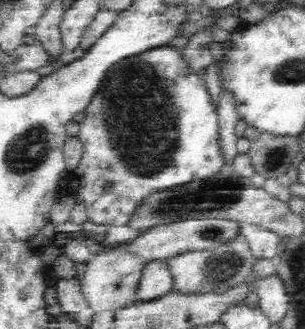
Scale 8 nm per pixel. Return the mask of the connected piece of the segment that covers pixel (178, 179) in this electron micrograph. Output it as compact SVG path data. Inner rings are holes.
M166 44L145 52L133 55L132 57L122 58L117 62L105 76L99 90L93 95L90 103L86 108L86 116L81 122L78 138L84 147L83 155L79 165L69 172L67 177L68 186L59 193L63 196L73 196L76 203L83 204L86 209L87 220L96 224L109 224L113 226L129 225L133 216L141 206L146 204L146 201L153 193L168 192L178 187L189 186L195 181L203 181L213 178L225 164L221 157L221 149L219 149L219 134L218 134L218 115L216 106L212 103L209 93L207 92L201 76L186 72L182 62L180 62L180 54L177 49L167 46Z

